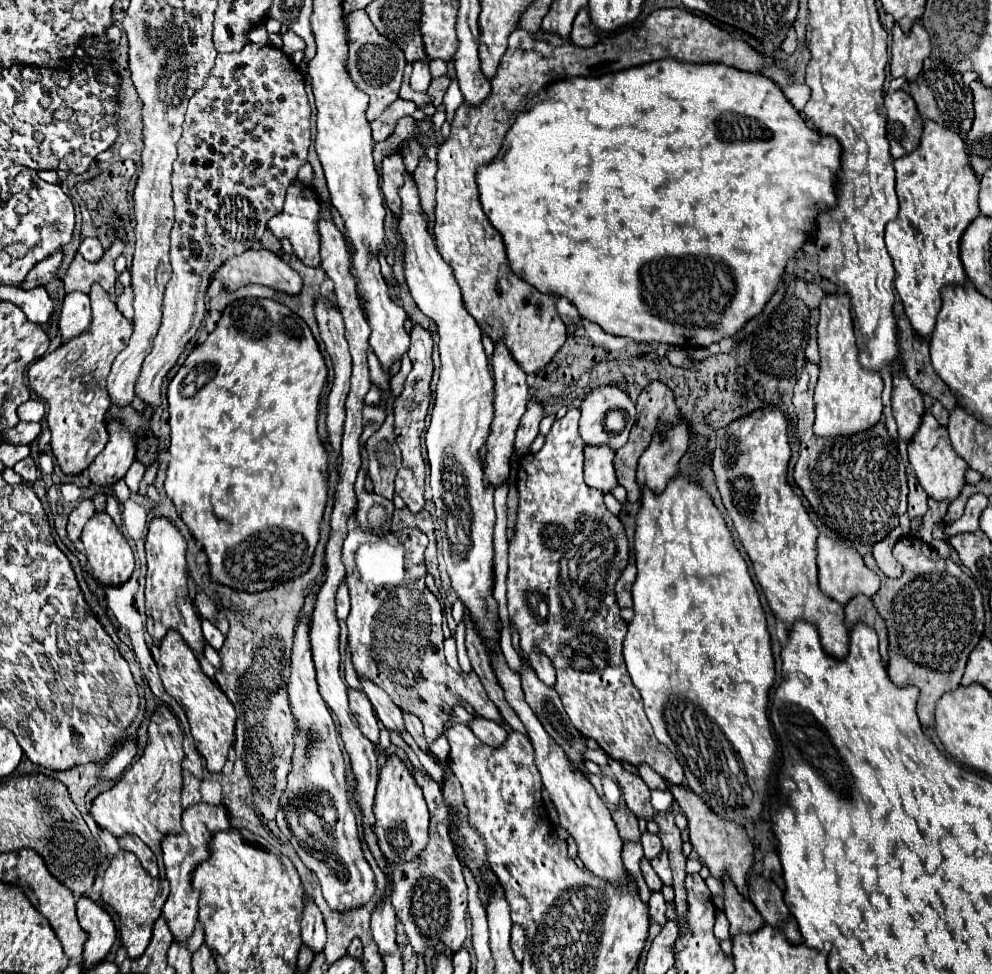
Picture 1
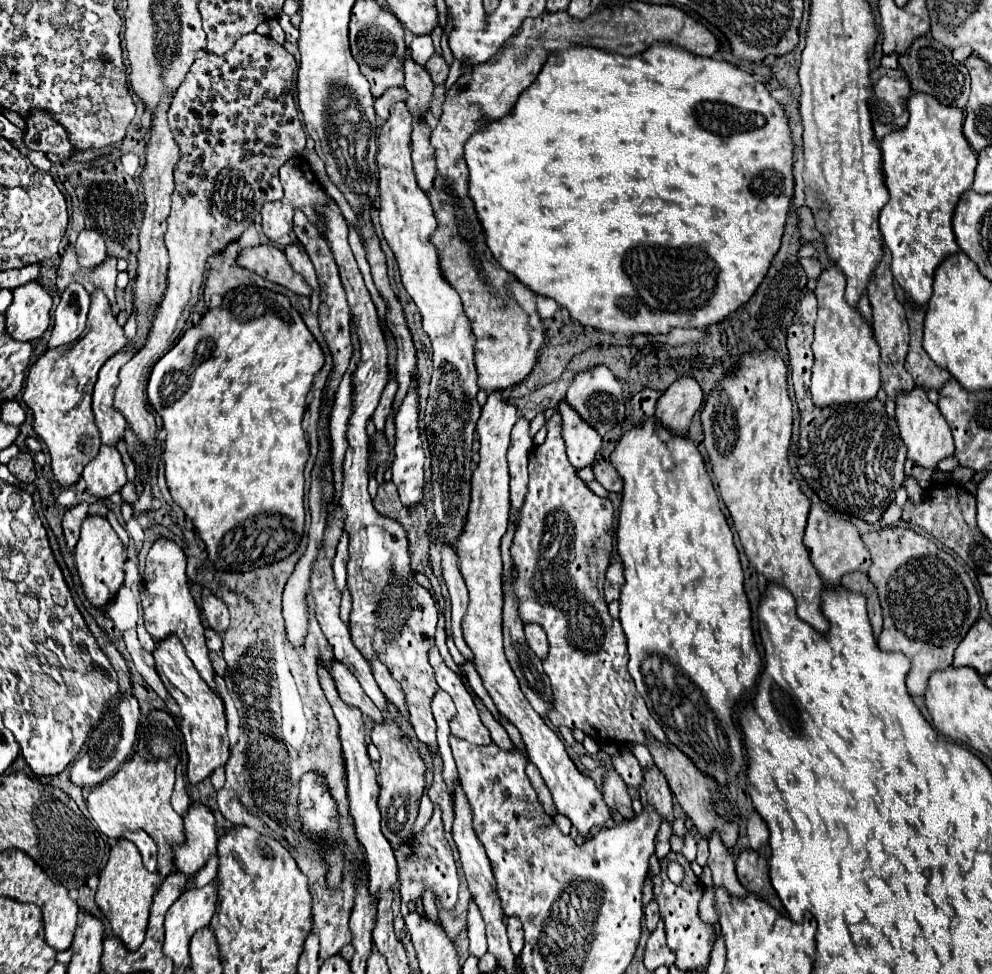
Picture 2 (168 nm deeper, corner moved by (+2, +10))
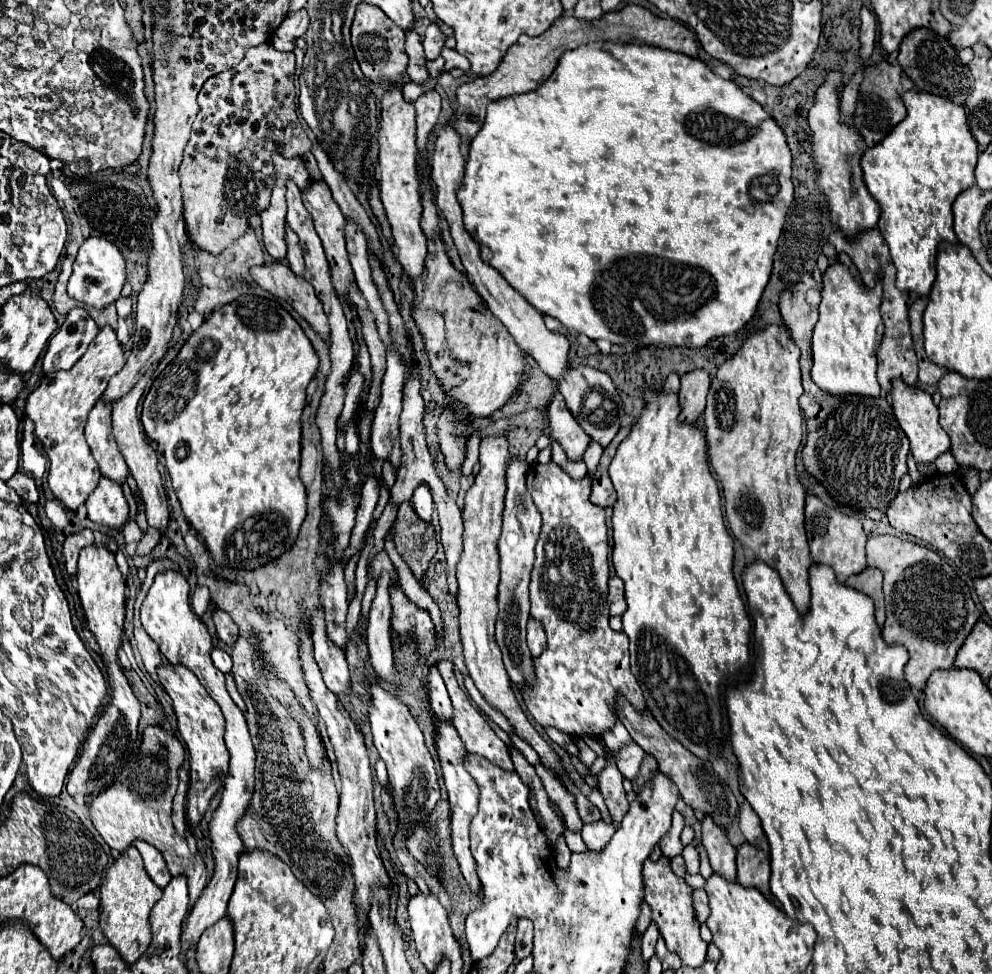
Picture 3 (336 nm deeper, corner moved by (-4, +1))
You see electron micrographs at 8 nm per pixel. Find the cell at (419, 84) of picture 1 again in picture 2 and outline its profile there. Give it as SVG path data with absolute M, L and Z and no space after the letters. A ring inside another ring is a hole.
M415 36L415 40L411 42L411 58L413 62L425 66L425 62L433 56L433 42L431 42L431 36Z

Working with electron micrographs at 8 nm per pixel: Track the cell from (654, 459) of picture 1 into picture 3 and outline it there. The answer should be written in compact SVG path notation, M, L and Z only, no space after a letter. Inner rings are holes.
M703 369L685 373L681 377L681 391L679 391L679 403L683 407L681 421L693 423L705 411L705 397L709 385L711 385L711 377Z

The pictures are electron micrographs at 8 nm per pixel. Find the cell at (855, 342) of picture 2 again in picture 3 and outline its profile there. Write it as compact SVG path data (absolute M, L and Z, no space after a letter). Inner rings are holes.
M833 263L823 273L823 289L821 289L821 305L819 305L819 321L813 329L813 381L827 393L835 395L867 395L879 397L881 387L875 377L877 369L877 349L883 339L883 321L879 313L881 305L881 277L883 271L877 275L877 283L873 289L861 285L843 263Z

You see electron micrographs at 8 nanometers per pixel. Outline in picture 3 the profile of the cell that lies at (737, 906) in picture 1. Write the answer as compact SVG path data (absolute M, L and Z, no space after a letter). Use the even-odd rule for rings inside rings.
M707 815L701 821L701 839L705 851L709 853L713 871L721 873L729 881L735 881L735 847L729 843L725 831Z

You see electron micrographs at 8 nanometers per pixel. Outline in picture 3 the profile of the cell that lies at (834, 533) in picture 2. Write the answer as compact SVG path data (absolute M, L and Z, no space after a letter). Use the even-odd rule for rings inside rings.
M807 493L807 497L805 497L805 531L809 537L813 561L831 565L841 583L845 583L847 577L857 575L867 567L867 557L865 557L867 537L863 533L861 521L857 517L851 517L837 509L827 507L819 497L815 497L811 493Z

